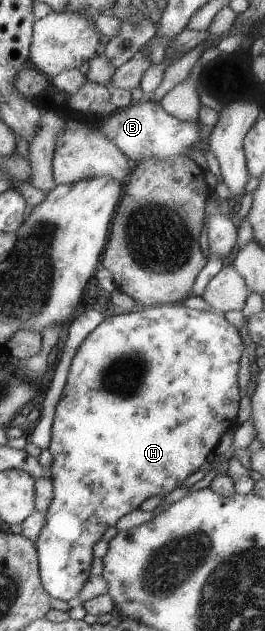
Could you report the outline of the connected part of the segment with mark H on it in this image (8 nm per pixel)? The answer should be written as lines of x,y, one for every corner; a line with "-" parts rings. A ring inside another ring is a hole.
155,304
146,306
138,312
107,316
82,340
78,345
68,367
66,384
60,394
60,400
54,409
54,418
50,424
50,444
48,452
52,454
50,465
50,480
52,483
52,500
48,510
44,513
46,524
40,530
35,540
36,558
39,568
39,578
43,590
51,598
72,600
82,590
84,582
90,576
90,563
92,562
92,546
100,540
102,534
124,514
138,509
138,506
150,496
164,496
182,484
186,476
192,474
206,460
206,456
214,453
220,438
236,424
236,410
240,398
238,388
238,360
242,353
243,344
238,335
238,330
224,318
224,313
211,312
210,310
195,310
182,304

